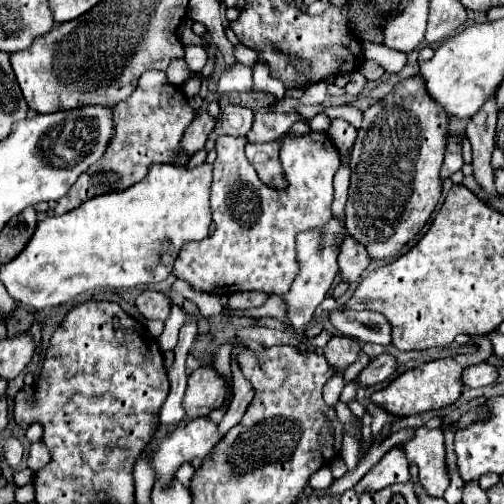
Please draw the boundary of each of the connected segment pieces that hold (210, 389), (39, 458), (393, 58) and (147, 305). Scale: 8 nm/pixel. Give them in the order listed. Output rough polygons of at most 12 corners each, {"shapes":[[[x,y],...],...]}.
{"shapes":[[[212,367],[188,377],[182,405],[186,417],[218,409],[228,387]],[[42,441],[33,443],[27,465],[37,472],[48,465],[50,453]],[[362,41],[366,59],[390,75],[406,67],[406,55],[384,45]],[[146,289],[136,307],[146,319],[166,321],[170,297]]]}

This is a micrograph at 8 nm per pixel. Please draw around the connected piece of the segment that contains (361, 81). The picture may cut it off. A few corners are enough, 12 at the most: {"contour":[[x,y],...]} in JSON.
{"contour":[[356,72],[345,86],[350,96],[363,91],[366,78]]}

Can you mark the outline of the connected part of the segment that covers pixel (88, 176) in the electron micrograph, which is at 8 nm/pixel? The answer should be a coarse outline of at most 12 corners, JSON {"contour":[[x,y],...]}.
{"contour":[[164,71],[114,107],[116,135],[56,203],[64,215],[122,191],[148,165],[186,167],[196,117]]}

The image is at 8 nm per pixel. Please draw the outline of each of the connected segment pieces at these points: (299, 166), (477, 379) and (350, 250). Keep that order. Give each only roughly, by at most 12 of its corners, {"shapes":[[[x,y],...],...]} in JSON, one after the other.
{"shapes":[[[328,133],[280,139],[286,189],[248,139],[216,139],[212,221],[176,279],[194,291],[284,295],[294,237],[332,217]],[[490,363],[464,369],[462,381],[472,389],[496,383],[498,369]],[[346,237],[338,255],[340,281],[354,283],[370,265],[366,249]]]}

